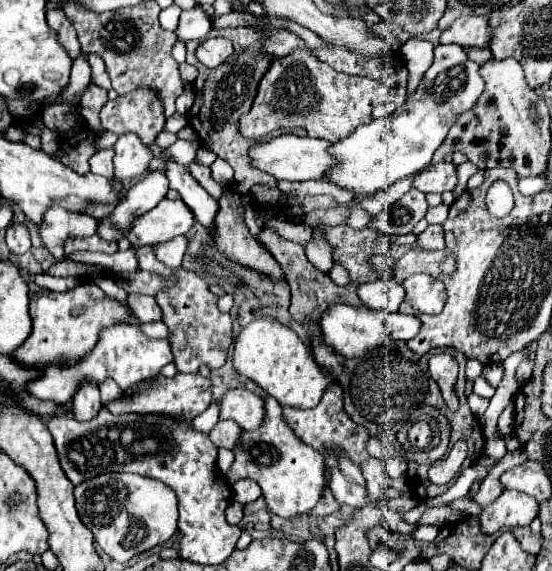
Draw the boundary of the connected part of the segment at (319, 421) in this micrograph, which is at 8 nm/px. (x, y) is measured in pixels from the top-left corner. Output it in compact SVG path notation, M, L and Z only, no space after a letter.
M331 383L329 389L325 389L319 405L313 407L313 409L283 407L283 419L293 431L297 431L297 437L303 443L307 443L309 447L313 447L317 451L339 447L349 457L349 461L353 461L355 465L361 465L369 459L369 453L365 449L365 445L369 441L369 433L367 433L365 427L353 423L351 417L345 413L345 409L343 409L343 389L337 383Z

